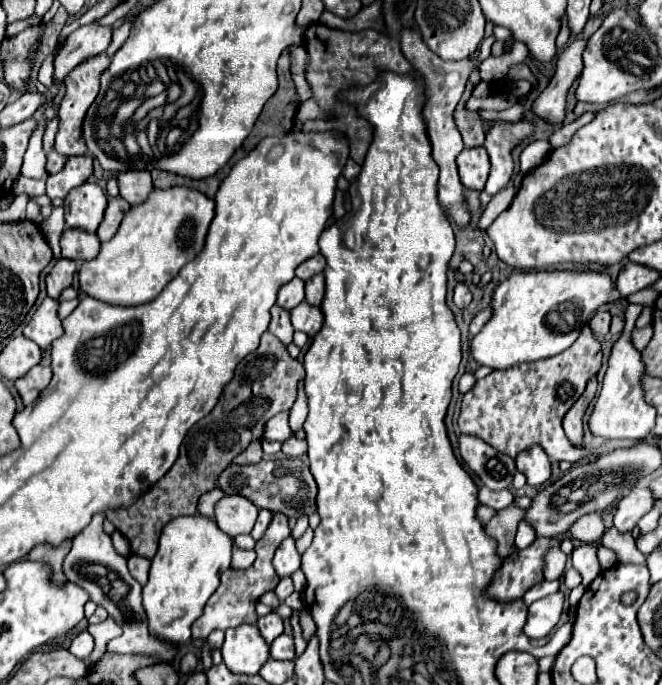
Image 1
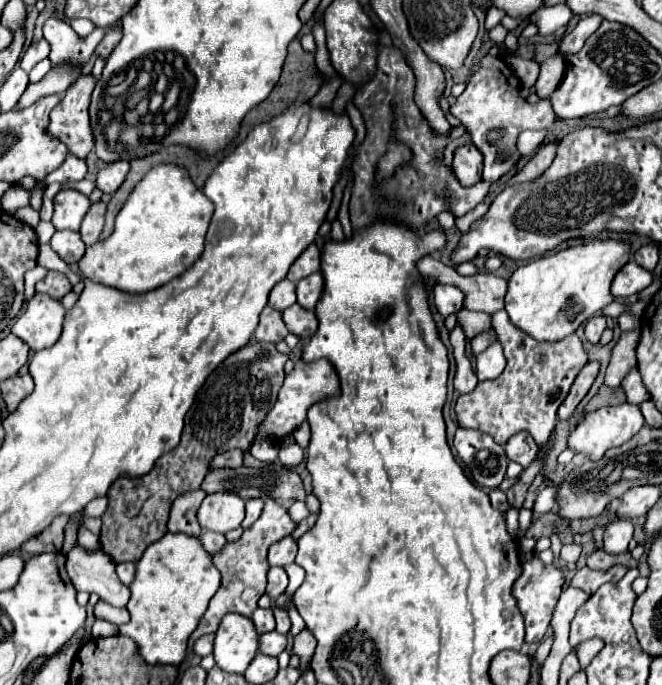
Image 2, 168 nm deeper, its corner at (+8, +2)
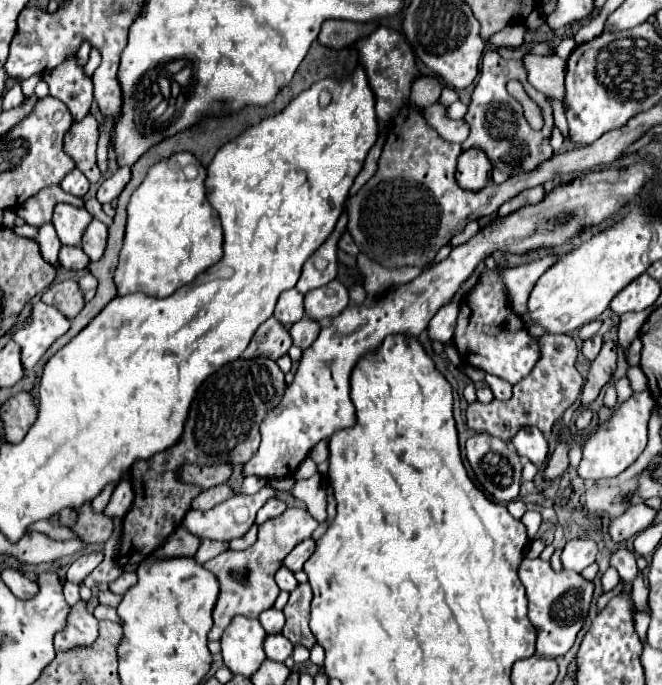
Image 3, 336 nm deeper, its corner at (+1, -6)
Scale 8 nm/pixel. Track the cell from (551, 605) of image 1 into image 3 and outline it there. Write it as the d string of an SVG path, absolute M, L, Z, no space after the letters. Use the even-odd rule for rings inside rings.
M536 557L536 559L524 559L518 575L526 587L526 599L528 599L528 619L538 631L536 639L536 653L544 657L558 657L564 655L574 639L580 627L584 625L584 619L590 609L590 601L594 595L594 583L582 579L580 573L574 571L552 571L550 563Z

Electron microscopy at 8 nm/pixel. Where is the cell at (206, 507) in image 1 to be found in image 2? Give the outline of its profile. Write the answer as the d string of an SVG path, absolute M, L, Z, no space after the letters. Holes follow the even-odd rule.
M187 491L183 493L171 507L171 517L169 517L169 531L171 533L185 533L191 537L197 537L201 533L201 527L197 523L197 509L201 501L205 499L205 491Z

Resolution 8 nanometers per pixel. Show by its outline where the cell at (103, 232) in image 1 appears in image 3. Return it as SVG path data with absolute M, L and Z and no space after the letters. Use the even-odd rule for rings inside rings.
M94 219L82 237L82 249L90 257L90 261L98 261L102 257L106 239L108 239L108 227L102 221Z

